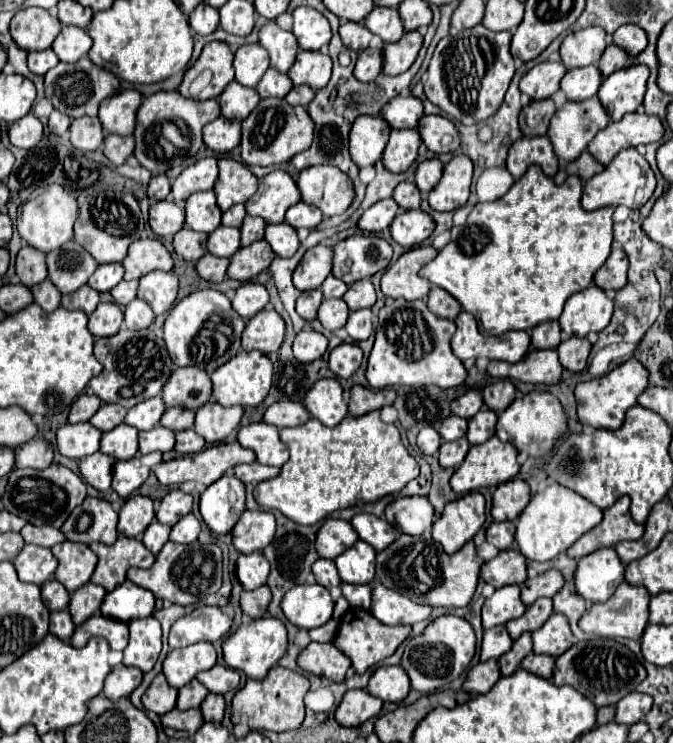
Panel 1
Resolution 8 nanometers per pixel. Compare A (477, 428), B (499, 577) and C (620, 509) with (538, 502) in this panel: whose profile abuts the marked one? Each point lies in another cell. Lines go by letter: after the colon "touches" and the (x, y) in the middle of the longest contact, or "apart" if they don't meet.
A: apart
B: touches (519, 550)
C: touches (587, 531)

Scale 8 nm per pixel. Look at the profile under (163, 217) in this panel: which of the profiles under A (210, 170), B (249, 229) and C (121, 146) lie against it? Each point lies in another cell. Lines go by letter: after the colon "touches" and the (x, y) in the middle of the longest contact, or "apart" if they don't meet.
A: touches (176, 201)
B: apart
C: apart

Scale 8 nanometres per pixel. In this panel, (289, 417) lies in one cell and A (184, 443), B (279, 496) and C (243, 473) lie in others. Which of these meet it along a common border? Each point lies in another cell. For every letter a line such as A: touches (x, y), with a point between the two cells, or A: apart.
A: apart
B: touches (296, 425)
C: apart

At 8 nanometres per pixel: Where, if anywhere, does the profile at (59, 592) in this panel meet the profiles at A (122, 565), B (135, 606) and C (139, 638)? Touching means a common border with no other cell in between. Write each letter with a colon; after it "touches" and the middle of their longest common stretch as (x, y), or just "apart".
A: apart
B: apart
C: apart

